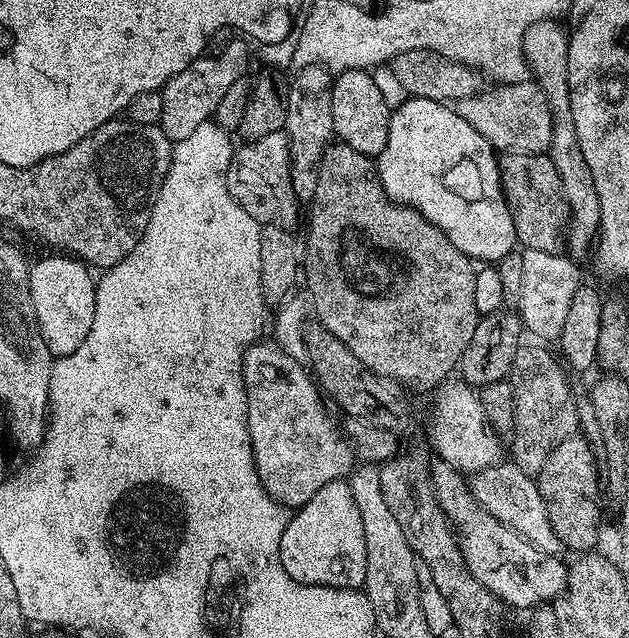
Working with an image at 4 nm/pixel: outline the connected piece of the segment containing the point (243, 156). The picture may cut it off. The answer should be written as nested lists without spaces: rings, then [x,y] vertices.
[[[277,130],[270,133],[269,136],[260,136],[260,140],[255,142],[246,142],[242,146],[239,145],[230,161],[230,167],[226,173],[226,183],[232,200],[236,200],[236,204],[240,204],[240,208],[244,208],[244,212],[248,212],[248,216],[255,218],[259,224],[273,224],[287,228],[297,227],[300,203],[292,188],[290,149],[288,148],[285,130]]]

